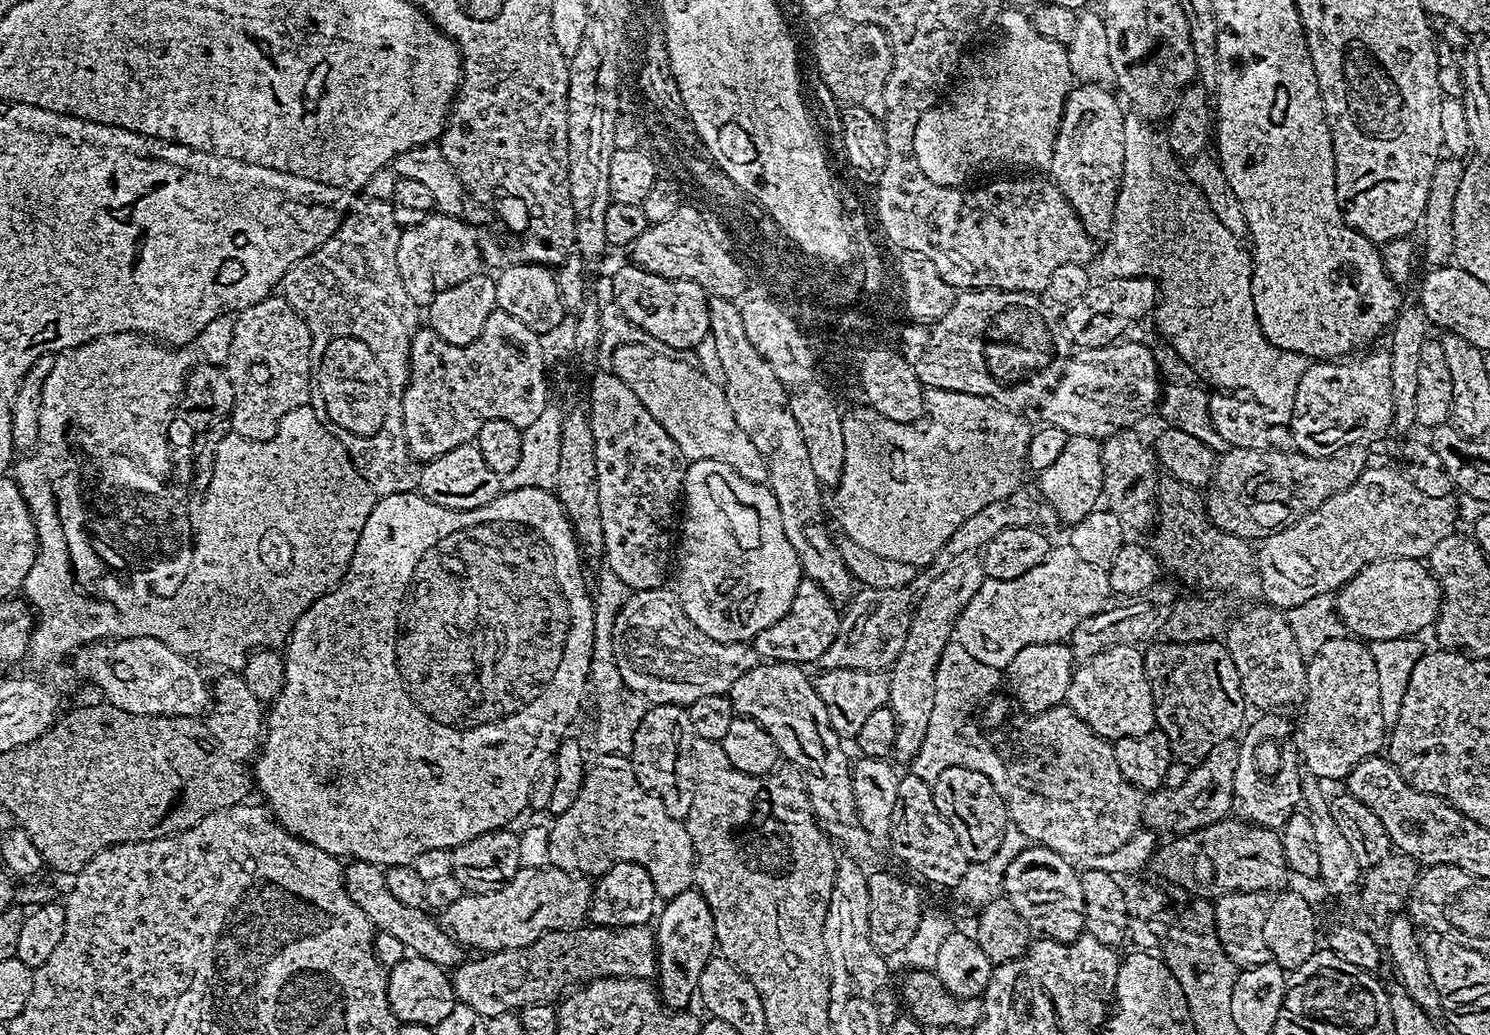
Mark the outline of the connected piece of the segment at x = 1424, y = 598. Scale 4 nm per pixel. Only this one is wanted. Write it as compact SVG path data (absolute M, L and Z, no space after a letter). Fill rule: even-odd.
M1377 560L1374 564L1367 564L1354 579L1339 589L1339 611L1343 627L1353 637L1364 642L1411 637L1411 632L1418 632L1435 620L1440 612L1440 594L1442 595L1441 581L1420 560Z

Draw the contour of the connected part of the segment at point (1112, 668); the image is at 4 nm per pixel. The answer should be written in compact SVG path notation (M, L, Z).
M1132 646L1107 648L1102 654L1083 661L1073 671L1072 681L1066 690L1067 707L1085 727L1100 738L1105 738L1104 736L1119 738L1129 735L1128 723L1132 720L1132 704L1128 701L1128 688L1149 687L1141 649L1128 647Z

